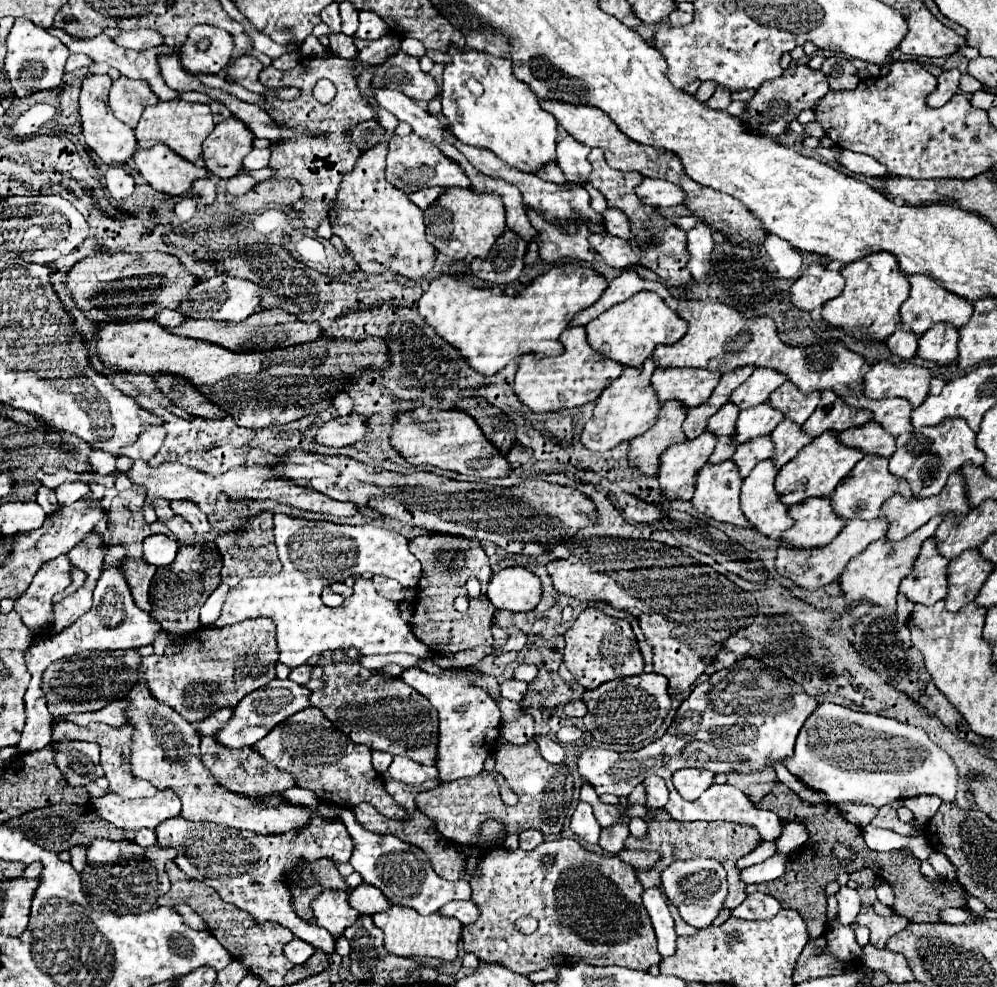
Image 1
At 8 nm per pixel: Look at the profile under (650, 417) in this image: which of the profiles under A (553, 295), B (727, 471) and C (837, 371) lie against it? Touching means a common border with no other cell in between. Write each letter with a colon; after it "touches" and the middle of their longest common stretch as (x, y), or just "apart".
A: apart
B: apart
C: touches (653, 361)

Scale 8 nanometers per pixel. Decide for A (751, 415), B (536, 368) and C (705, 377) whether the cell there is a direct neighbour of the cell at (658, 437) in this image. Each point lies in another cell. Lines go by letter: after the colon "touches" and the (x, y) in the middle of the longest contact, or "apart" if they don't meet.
A: apart
B: apart
C: touches (676, 401)

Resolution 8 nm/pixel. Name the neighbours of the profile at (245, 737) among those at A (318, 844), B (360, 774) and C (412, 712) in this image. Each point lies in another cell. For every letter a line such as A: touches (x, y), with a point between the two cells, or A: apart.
A: apart
B: touches (279, 723)
C: touches (309, 698)

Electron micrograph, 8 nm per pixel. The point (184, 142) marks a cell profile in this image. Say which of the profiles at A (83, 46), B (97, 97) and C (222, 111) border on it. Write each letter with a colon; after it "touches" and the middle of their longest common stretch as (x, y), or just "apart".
A: touches (169, 100)
B: touches (135, 137)
C: touches (212, 114)

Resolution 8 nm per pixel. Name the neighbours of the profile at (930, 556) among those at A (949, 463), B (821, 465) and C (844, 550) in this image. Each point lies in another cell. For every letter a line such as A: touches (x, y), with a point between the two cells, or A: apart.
A: apart
B: apart
C: apart

